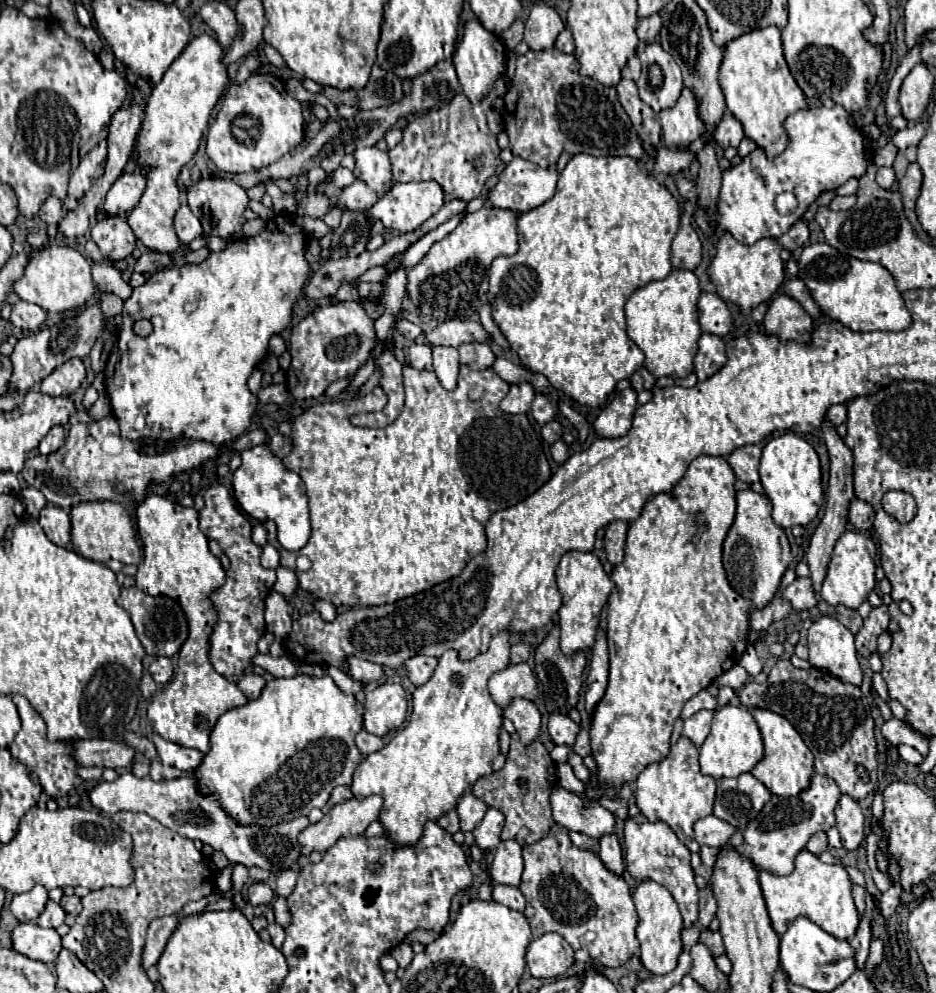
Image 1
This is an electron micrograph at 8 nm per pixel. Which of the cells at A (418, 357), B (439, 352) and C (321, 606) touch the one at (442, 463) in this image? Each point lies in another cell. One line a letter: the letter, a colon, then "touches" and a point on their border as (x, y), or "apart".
A: touches (420, 369)
B: touches (442, 385)
C: touches (329, 601)

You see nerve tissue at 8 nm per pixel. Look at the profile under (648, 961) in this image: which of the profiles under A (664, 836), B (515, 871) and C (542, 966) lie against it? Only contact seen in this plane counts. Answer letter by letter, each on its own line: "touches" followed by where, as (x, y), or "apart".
A: touches (670, 895)
B: apart
C: apart

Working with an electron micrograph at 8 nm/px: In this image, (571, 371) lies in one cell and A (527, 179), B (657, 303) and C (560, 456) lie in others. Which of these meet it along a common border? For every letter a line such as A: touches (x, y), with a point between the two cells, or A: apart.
A: touches (545, 201)
B: touches (625, 316)
C: apart

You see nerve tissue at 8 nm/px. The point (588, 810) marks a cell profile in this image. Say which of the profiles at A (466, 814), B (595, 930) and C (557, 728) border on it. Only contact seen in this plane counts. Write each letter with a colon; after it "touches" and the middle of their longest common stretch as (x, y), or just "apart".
A: apart
B: touches (563, 825)
C: apart

